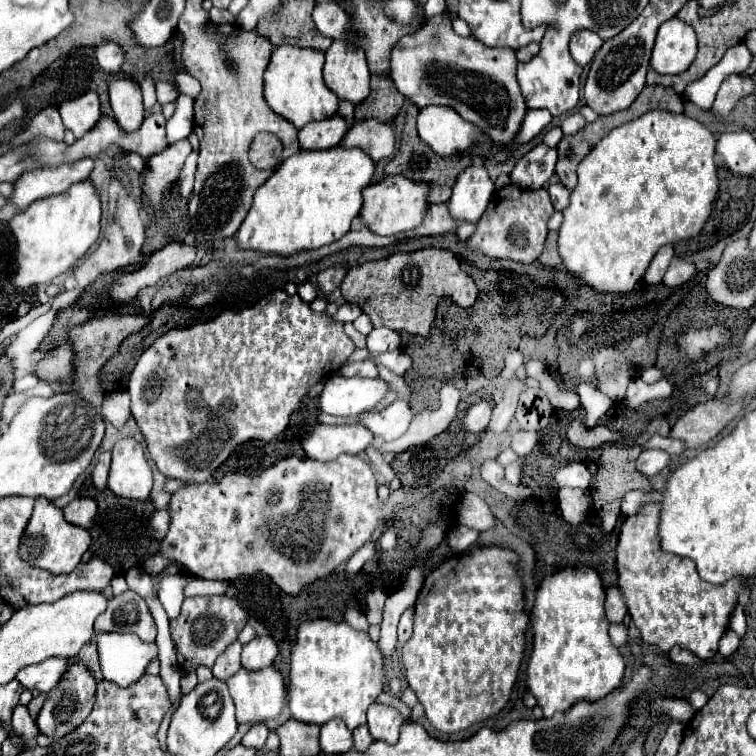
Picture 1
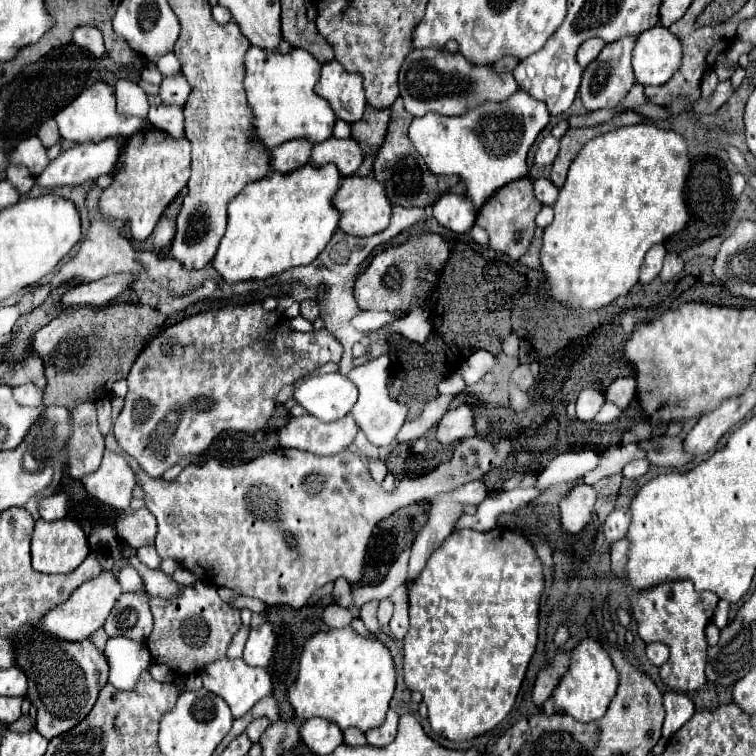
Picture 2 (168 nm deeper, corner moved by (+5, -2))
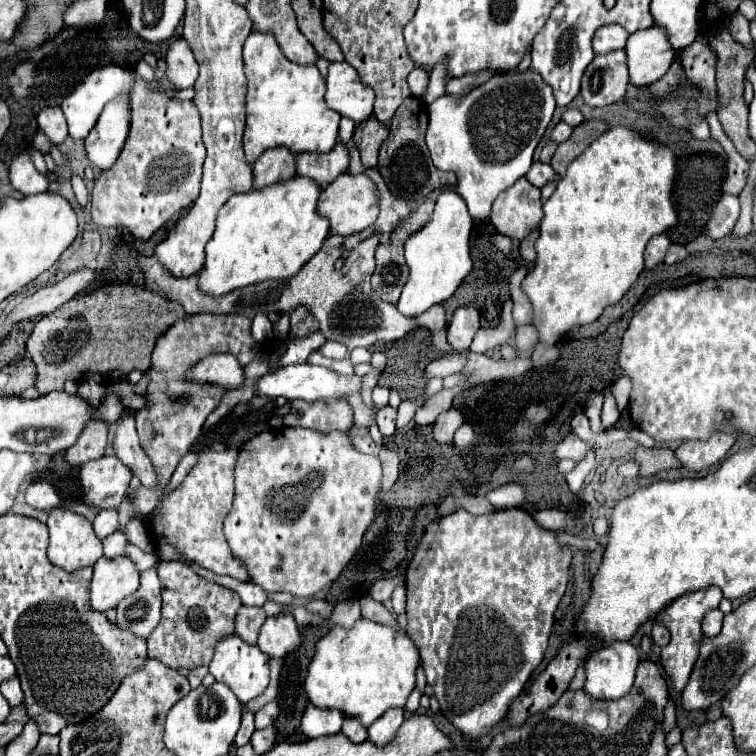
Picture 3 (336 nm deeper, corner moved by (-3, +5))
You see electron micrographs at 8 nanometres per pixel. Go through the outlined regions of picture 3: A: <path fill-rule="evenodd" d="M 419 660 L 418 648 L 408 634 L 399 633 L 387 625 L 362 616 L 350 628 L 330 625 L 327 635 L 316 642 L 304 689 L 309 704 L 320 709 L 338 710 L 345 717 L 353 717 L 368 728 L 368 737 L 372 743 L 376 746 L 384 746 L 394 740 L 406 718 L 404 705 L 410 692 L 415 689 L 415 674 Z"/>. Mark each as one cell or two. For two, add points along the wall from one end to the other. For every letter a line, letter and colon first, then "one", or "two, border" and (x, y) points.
A: two, border (403, 708), (397, 706), (388, 709), (367, 727)

